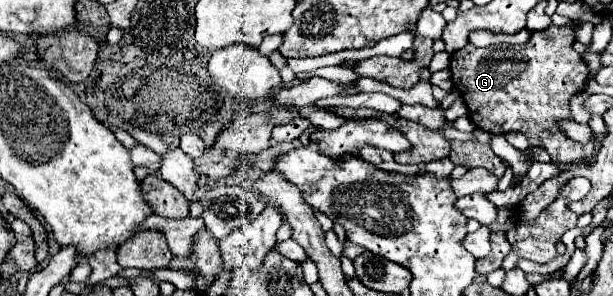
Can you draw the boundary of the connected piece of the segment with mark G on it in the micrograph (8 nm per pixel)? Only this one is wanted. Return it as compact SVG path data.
M571 21L563 27L551 25L545 31L533 31L527 45L489 45L481 49L469 43L455 51L449 69L473 125L491 135L521 131L531 145L543 145L553 163L591 159L595 153L595 135L591 141L579 143L569 139L557 125L559 119L571 119L569 99L581 93L589 79L589 67L571 49L579 25L581 21Z

